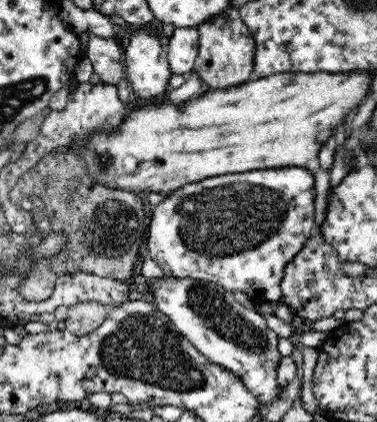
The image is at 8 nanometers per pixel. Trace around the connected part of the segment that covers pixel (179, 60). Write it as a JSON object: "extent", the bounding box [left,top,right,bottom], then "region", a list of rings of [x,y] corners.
{"extent":[166,27,199,75],"region":[[[178,27],[166,47],[172,75],[191,73],[198,55],[199,35],[196,27]]]}

